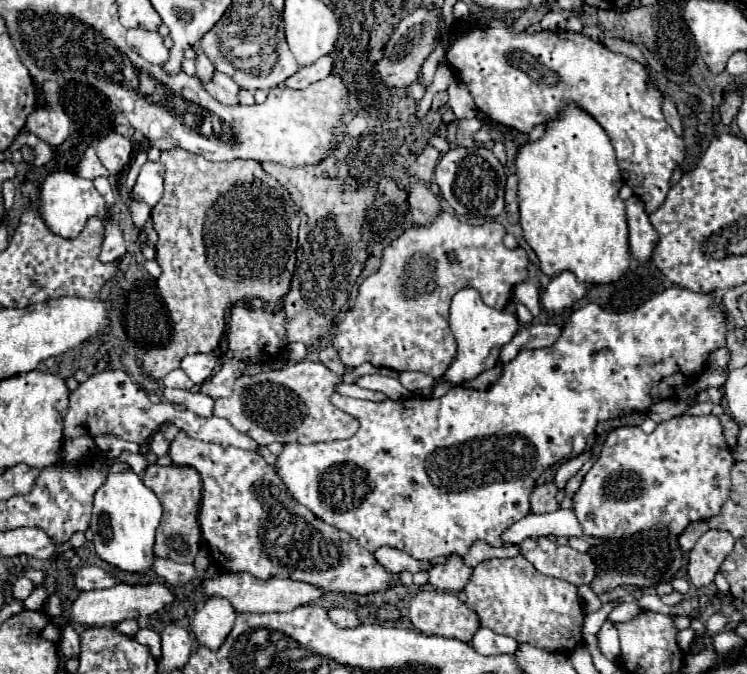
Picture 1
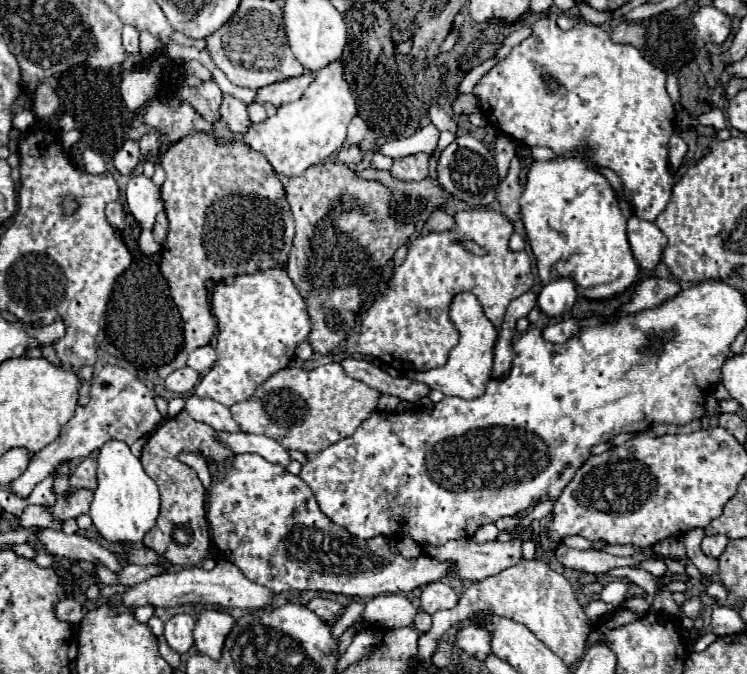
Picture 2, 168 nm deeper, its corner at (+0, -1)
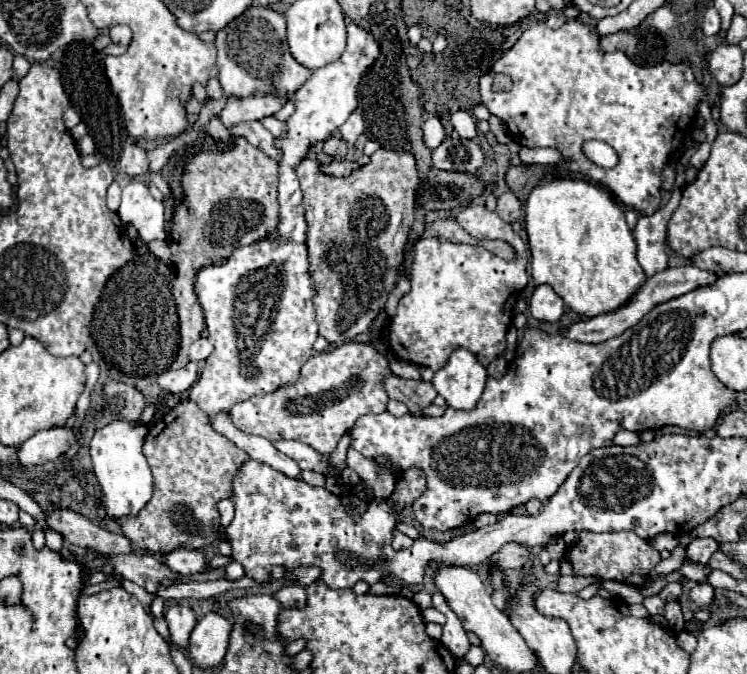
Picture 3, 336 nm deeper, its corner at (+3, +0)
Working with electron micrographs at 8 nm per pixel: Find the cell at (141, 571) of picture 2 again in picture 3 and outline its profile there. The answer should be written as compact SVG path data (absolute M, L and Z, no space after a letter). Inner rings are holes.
M179 548L179 550L169 552L161 562L167 564L173 572L179 572L181 576L189 576L189 574L197 574L197 572L207 572L211 560L209 560L209 556L203 554L203 550Z

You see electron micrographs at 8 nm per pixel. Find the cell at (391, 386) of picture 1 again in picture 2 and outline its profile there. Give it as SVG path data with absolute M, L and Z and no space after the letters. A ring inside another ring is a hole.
M328 363L316 369L280 369L270 375L254 395L230 407L232 417L246 433L268 435L282 447L302 453L318 453L336 441L354 435L364 419L376 411L380 393L360 381L350 379L340 363Z

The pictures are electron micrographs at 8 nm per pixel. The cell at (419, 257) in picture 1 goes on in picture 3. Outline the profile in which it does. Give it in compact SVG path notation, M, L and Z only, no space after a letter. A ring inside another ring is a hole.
M467 206L457 216L459 226L477 240L507 240L517 250L517 260L507 262L485 248L439 242L421 238L415 244L415 262L411 268L411 292L401 298L395 318L389 326L389 346L399 360L439 370L457 348L465 348L489 366L505 352L505 334L513 322L515 302L527 286L527 246L511 224L485 206Z

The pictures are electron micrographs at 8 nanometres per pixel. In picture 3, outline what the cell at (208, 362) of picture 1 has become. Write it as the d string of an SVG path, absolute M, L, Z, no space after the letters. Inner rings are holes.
M201 336L199 340L195 340L191 344L191 350L189 350L189 356L193 362L199 362L199 360L205 360L209 354L213 352L213 346L209 344L209 340L205 336Z

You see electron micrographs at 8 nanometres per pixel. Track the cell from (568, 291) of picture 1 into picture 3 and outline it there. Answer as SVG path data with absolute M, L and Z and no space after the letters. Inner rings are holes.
M549 284L537 286L529 300L531 316L541 322L559 322L563 308L565 308L563 300L553 292L553 288Z

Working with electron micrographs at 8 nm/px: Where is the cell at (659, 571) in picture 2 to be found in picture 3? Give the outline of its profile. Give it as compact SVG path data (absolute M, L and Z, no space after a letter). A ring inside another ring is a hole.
M683 564L681 568L679 568L679 572L687 578L687 580L693 580L693 582L697 582L697 584L701 584L701 582L707 582L707 576L711 574L711 566L709 564Z

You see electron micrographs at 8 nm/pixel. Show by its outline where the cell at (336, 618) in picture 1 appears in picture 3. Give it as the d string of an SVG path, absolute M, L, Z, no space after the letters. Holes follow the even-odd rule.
M289 584L289 586L283 586L279 588L273 598L283 606L283 608L303 608L305 604L305 588L301 586L295 586L295 584Z

